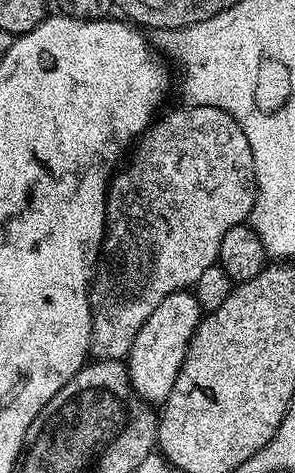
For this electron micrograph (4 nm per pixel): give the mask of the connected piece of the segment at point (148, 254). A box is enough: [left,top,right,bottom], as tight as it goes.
[89,104,255,359]

